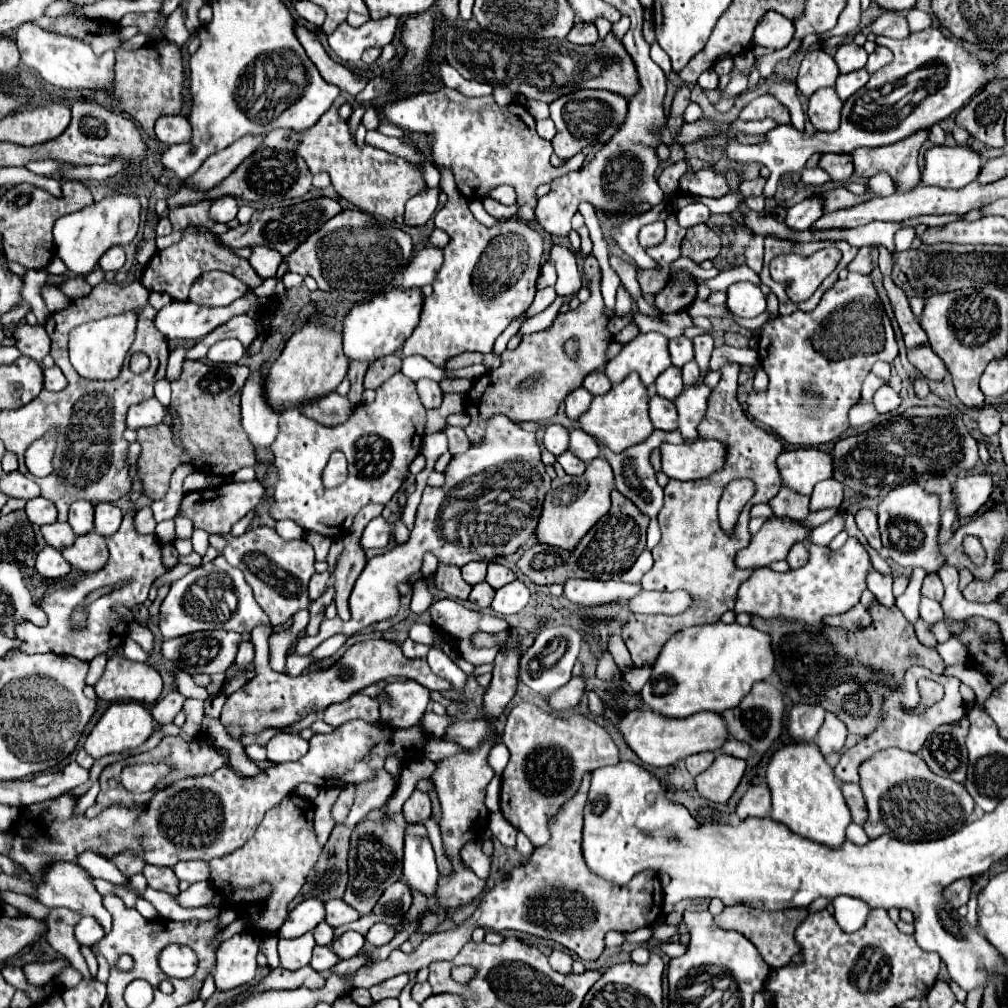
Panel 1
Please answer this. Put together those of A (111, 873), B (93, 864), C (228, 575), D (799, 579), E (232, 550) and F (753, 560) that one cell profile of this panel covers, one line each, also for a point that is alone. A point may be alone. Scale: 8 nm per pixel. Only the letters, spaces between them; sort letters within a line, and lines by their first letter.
A B
C
D
E
F

